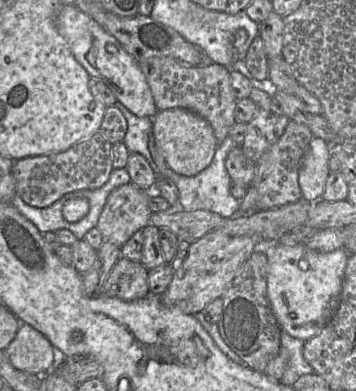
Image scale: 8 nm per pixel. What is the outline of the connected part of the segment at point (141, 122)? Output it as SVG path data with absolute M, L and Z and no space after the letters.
M117 101L114 104L127 121L127 131L124 137L124 144L128 151L139 153L146 158L153 170L157 170L157 164L155 163L150 150L149 139L152 132L152 120L150 117L138 117L129 111L121 102Z

